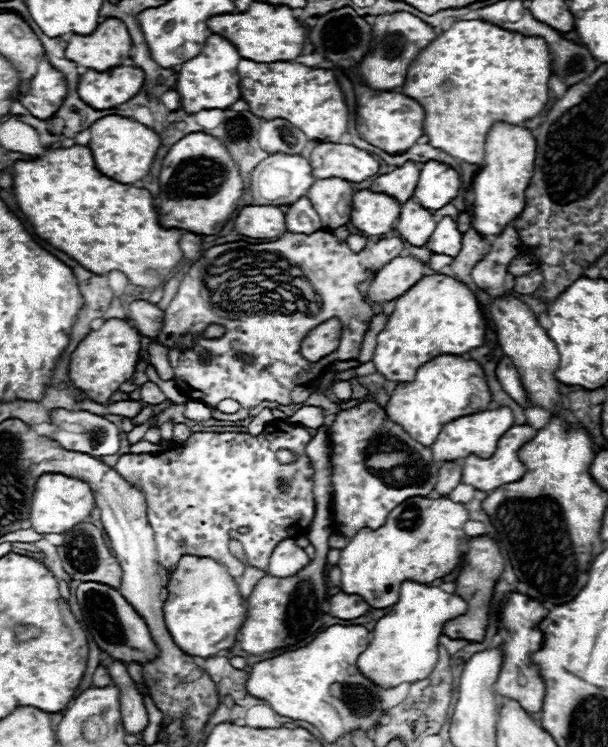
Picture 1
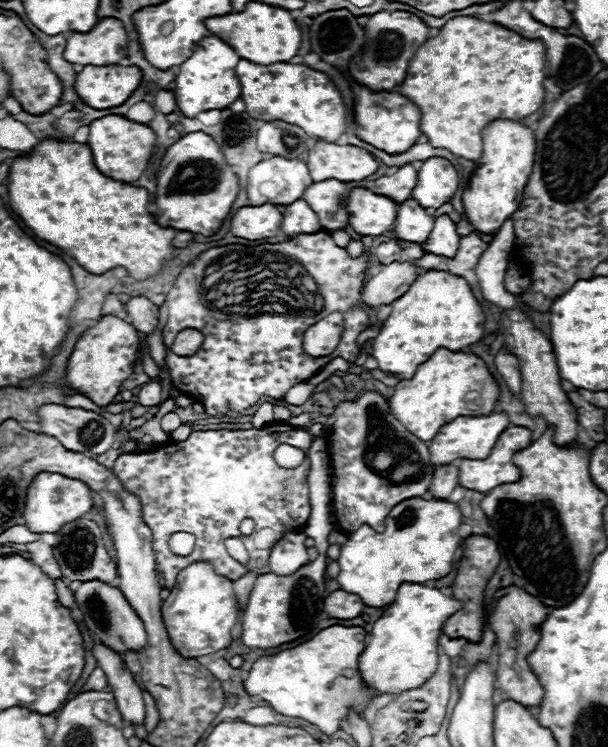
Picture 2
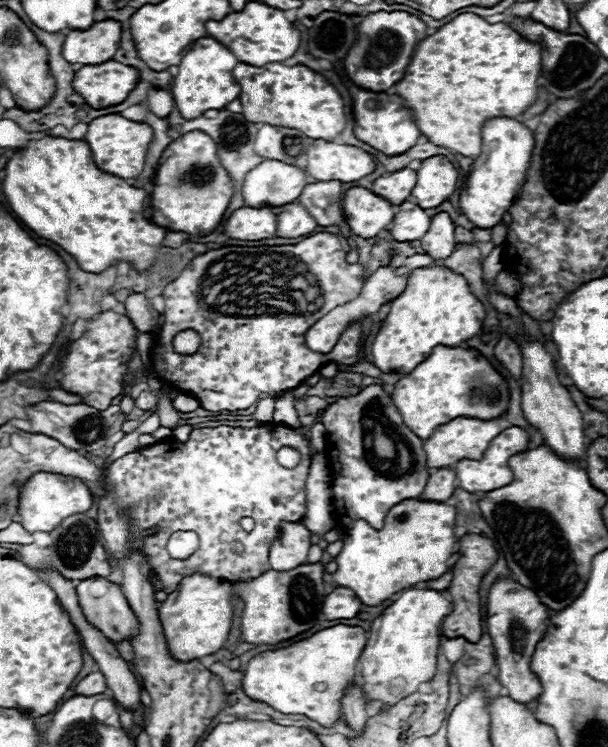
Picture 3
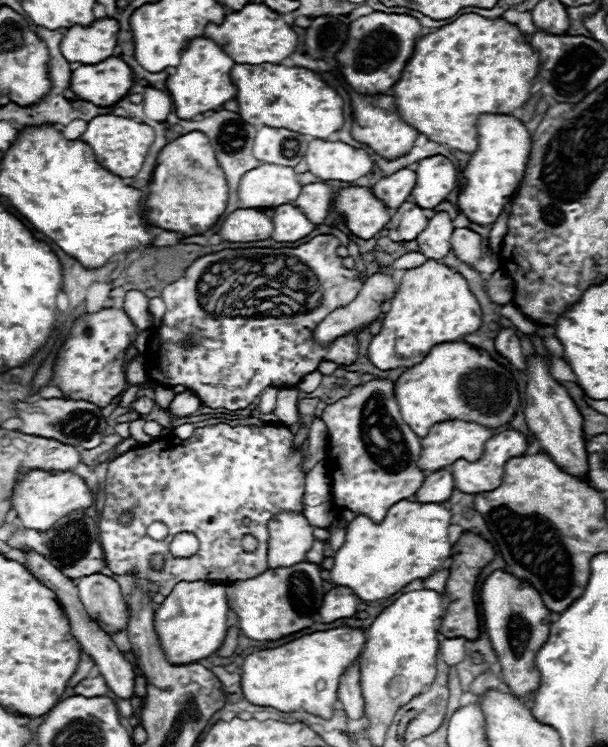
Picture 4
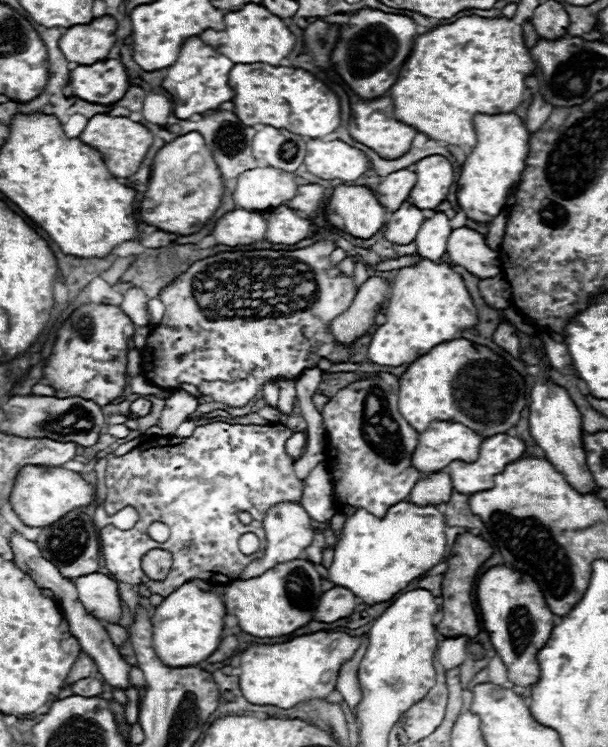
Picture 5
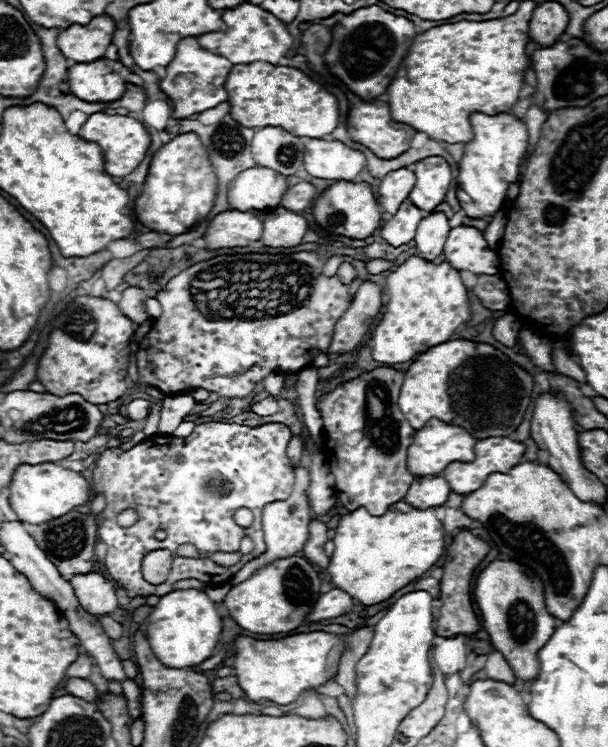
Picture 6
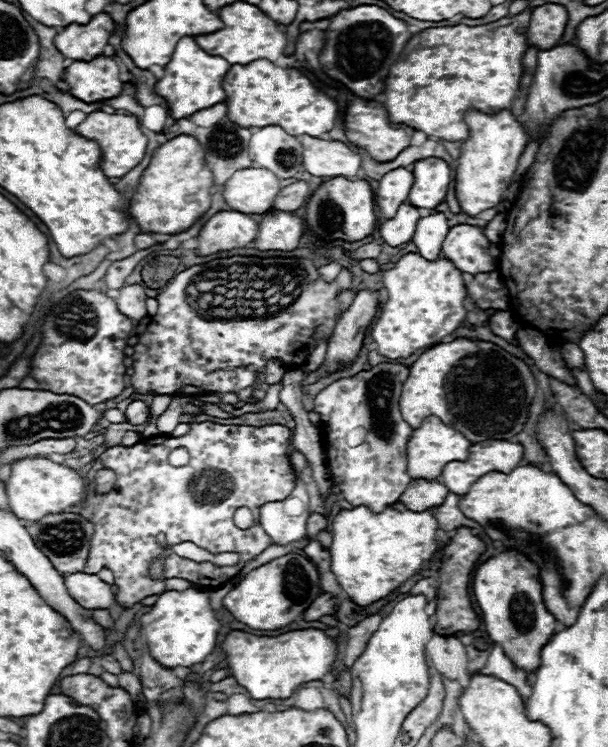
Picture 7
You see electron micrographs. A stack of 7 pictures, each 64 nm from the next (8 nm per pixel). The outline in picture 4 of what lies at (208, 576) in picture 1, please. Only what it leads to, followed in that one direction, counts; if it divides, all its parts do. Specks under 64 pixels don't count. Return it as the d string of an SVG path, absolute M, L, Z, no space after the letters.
M208 580L176 584L156 610L156 630L166 658L172 664L190 664L214 654L226 638L228 610L230 606L224 584L212 584Z

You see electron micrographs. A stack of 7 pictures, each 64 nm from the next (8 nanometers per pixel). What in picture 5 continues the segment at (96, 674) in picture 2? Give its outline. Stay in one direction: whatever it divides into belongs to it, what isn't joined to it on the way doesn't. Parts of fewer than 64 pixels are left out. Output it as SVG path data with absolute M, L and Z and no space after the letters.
M82 678L82 680L78 680L76 684L72 684L70 688L72 688L74 694L86 696L86 698L90 698L90 696L100 696L100 694L102 694L102 682L96 680L96 678Z

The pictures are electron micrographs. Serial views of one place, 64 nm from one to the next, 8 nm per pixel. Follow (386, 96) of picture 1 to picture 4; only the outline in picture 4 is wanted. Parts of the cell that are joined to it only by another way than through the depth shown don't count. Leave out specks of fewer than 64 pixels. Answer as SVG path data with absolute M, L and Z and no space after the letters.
M350 86L347 90L351 97L352 112L354 112L354 126L352 126L352 136L358 142L368 144L374 152L378 152L384 158L398 158L404 156L416 142L418 130L410 124L406 124L396 108L394 96L386 94L358 94Z

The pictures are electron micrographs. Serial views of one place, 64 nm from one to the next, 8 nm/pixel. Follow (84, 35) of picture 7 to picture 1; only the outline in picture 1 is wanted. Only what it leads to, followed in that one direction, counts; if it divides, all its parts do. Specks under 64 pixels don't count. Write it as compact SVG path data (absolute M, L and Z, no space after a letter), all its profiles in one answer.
M104 20L92 36L72 36L66 46L66 58L78 66L104 72L122 66L132 46L130 34L122 20Z

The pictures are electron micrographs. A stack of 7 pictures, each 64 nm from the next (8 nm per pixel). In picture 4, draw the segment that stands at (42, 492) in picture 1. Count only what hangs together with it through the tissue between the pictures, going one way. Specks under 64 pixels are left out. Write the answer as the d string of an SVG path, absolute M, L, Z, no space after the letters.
M28 472L20 484L16 484L16 492L12 494L12 508L18 512L18 518L28 530L50 530L60 518L68 516L74 510L86 510L94 504L94 496L86 482L72 472Z

